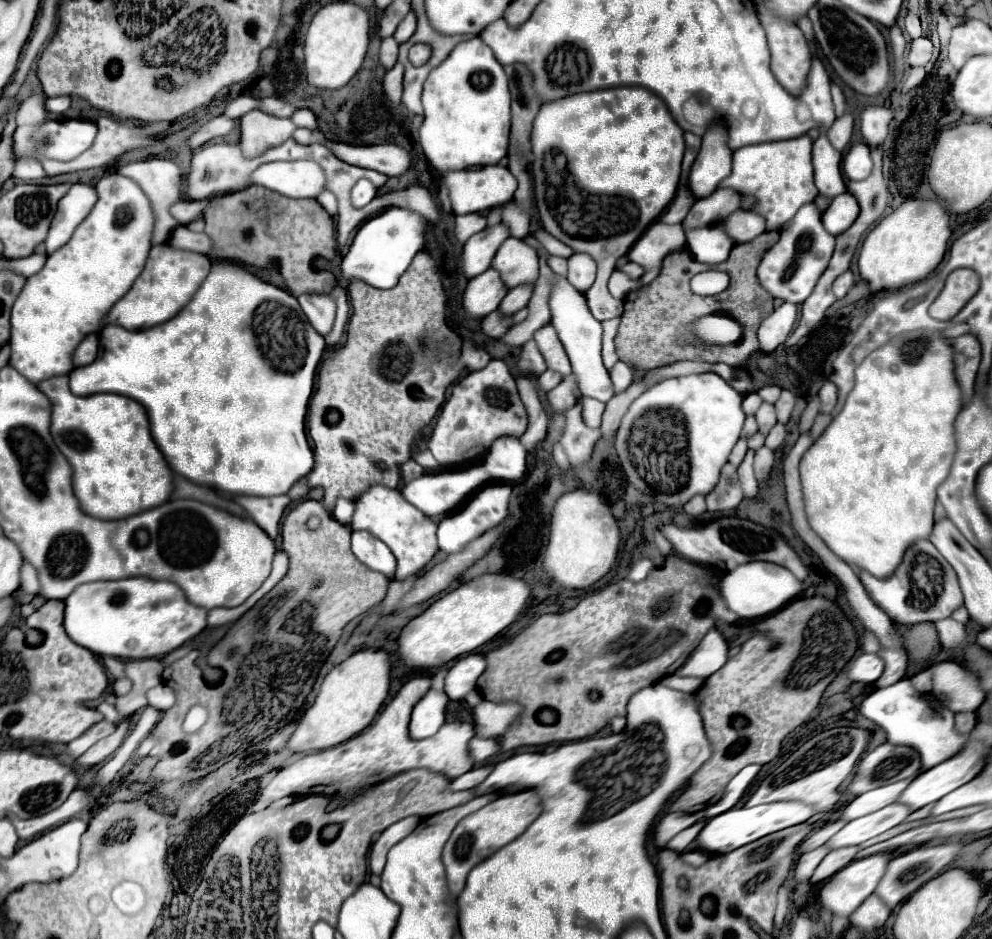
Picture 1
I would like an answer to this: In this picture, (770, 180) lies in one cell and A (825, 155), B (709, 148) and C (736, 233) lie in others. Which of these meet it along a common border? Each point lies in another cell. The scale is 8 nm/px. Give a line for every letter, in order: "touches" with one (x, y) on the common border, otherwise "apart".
A: touches (812, 169)
B: touches (730, 170)
C: touches (761, 216)

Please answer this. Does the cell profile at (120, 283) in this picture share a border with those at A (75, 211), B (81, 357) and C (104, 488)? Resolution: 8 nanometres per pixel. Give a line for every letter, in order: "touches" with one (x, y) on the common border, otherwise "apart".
A: touches (79, 223)
B: touches (77, 346)
C: touches (51, 377)

